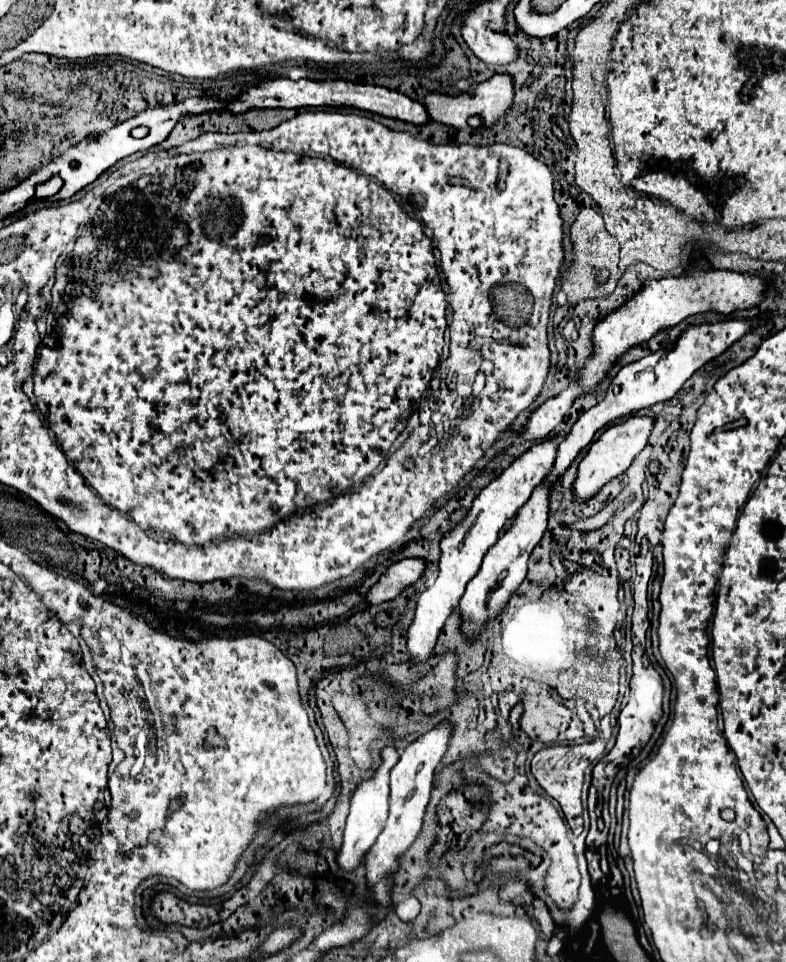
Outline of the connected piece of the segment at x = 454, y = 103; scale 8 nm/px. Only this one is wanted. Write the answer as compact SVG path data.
M496 74L486 82L480 82L476 90L468 90L460 96L444 96L444 94L430 94L422 102L430 112L430 118L448 126L454 126L464 132L472 132L468 126L468 118L474 114L482 114L488 124L496 124L514 104L514 78L510 74Z

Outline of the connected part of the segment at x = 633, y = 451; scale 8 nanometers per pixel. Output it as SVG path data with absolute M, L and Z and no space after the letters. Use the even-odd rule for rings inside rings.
M632 416L620 424L610 426L588 450L588 454L582 458L580 466L578 466L578 474L574 480L574 488L572 488L572 498L574 502L588 502L590 498L594 498L602 486L606 486L610 480L614 480L616 476L624 474L632 460L638 456L638 452L646 446L650 430L652 430L654 420L650 416Z

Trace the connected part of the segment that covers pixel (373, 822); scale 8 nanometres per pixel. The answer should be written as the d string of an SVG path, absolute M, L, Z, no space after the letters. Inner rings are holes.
M384 746L380 750L380 766L374 770L370 778L362 780L352 794L350 814L348 814L346 830L344 830L344 844L338 854L338 864L344 870L354 870L364 858L364 854L370 850L370 846L376 842L380 830L384 830L386 816L388 816L388 776L390 776L390 768L398 762L398 758L400 754L394 746Z

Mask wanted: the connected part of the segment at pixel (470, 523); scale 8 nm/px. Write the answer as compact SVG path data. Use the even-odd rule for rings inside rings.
M568 430L558 432L554 438L546 438L538 444L534 444L530 450L526 450L520 458L516 458L498 478L494 478L474 500L466 520L444 534L440 540L440 574L436 578L436 584L426 588L416 604L416 616L408 628L408 654L414 666L422 666L428 662L428 658L434 654L434 646L438 642L440 632L444 630L446 620L452 616L452 612L458 608L458 602L462 594L466 592L466 584L476 576L484 554L490 550L490 546L496 544L500 528L506 524L506 520L512 520L518 510L528 502L532 490L544 482L544 478L552 472L554 460L558 456L558 448L562 440L568 436Z

